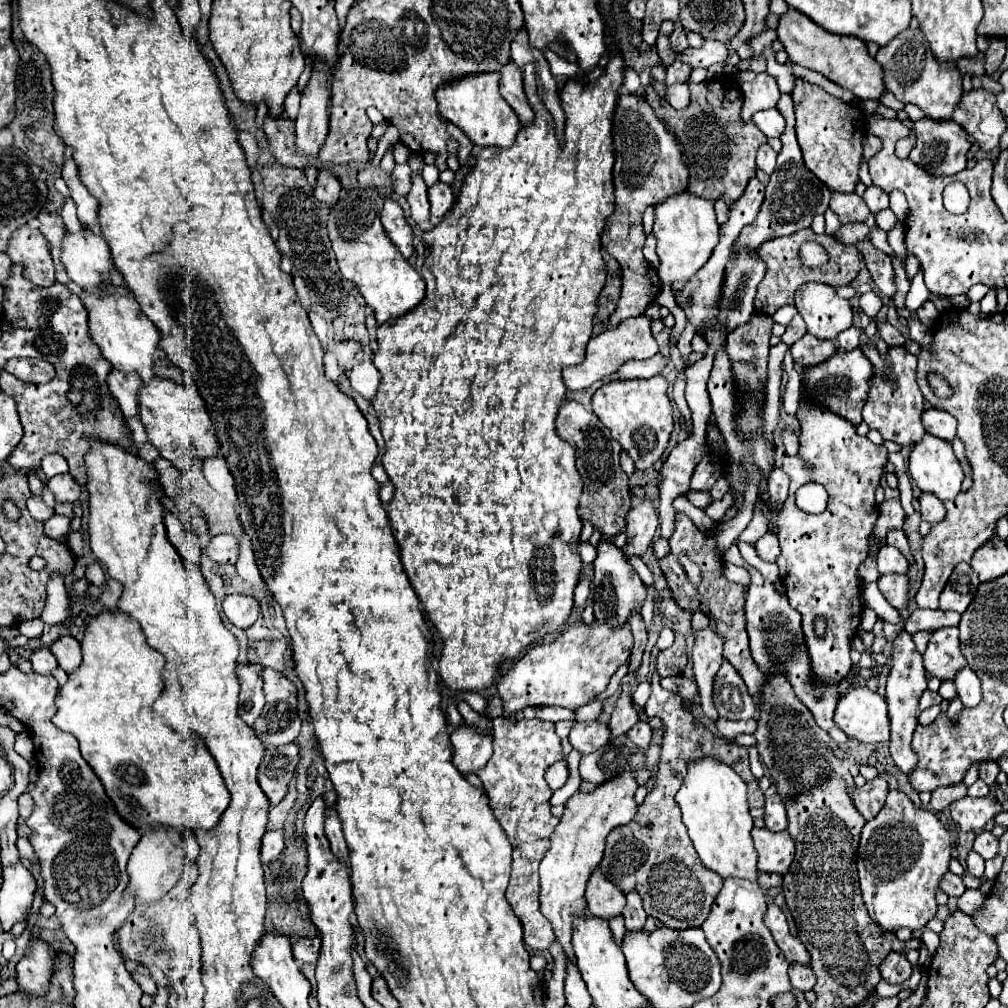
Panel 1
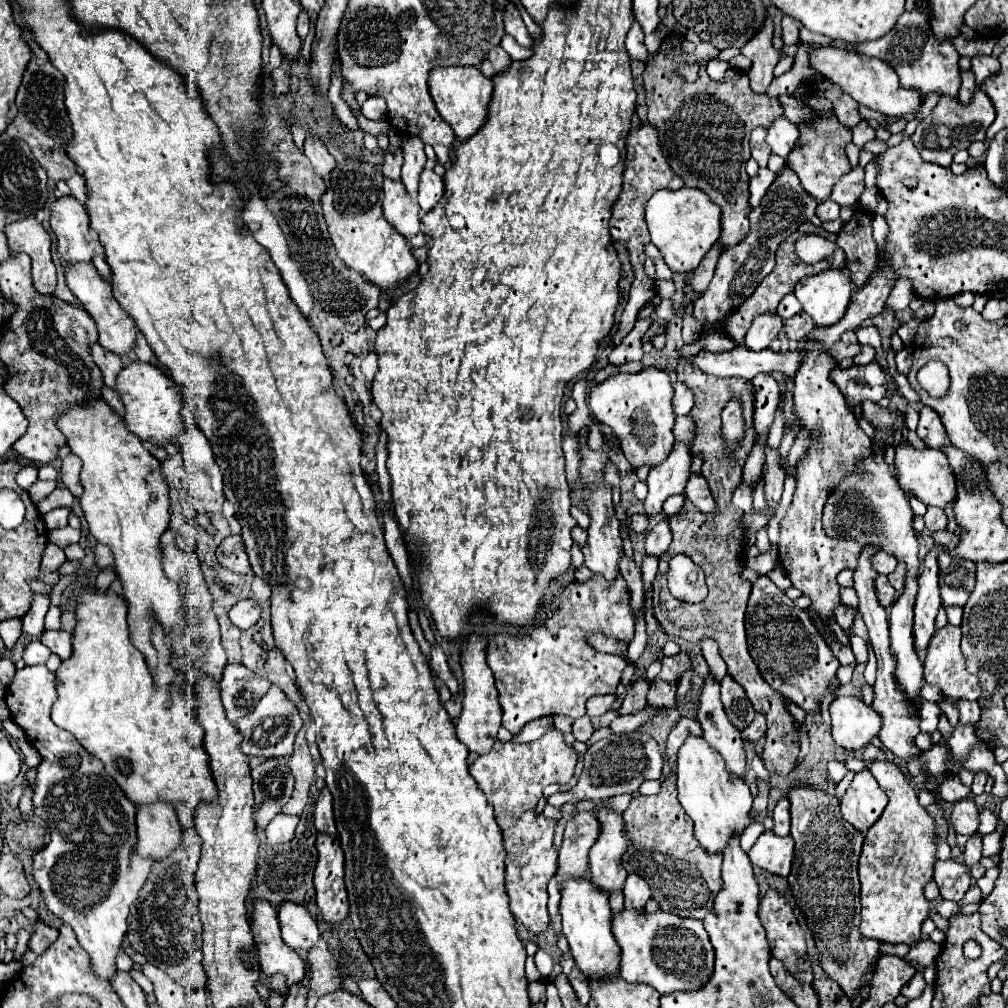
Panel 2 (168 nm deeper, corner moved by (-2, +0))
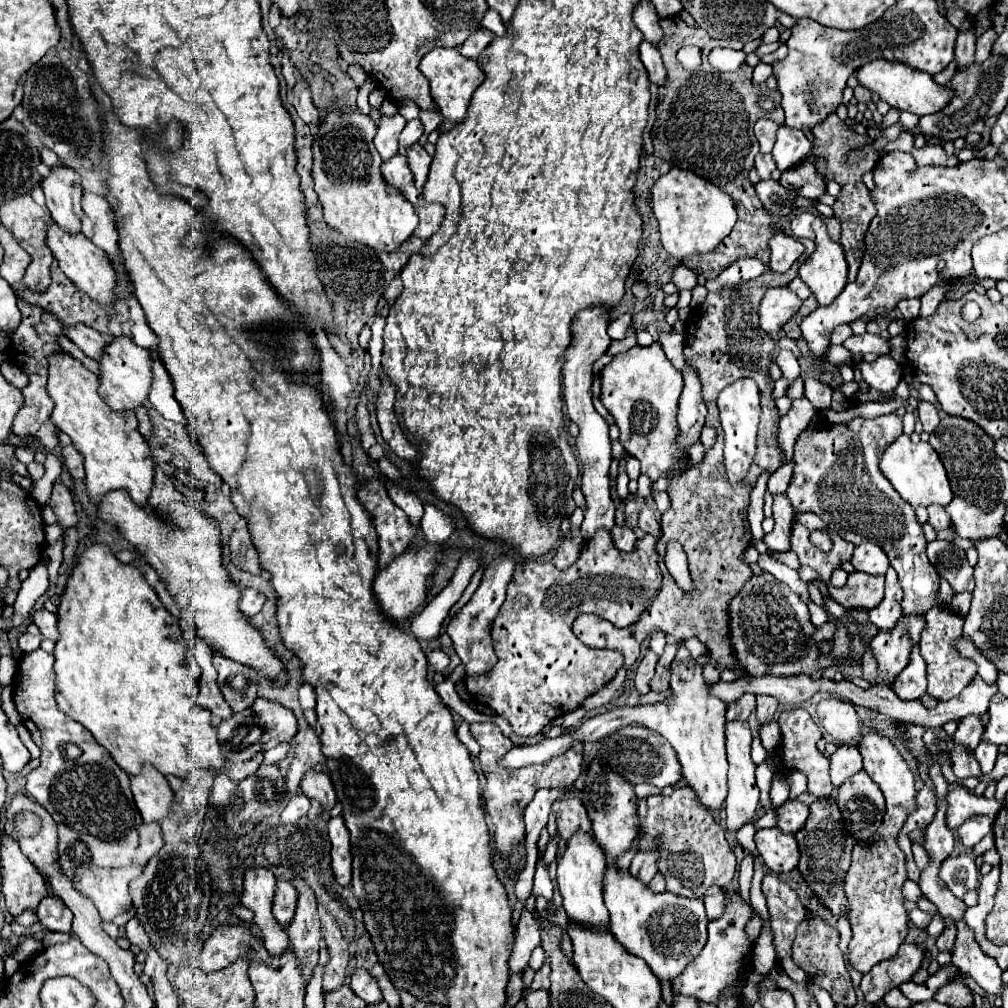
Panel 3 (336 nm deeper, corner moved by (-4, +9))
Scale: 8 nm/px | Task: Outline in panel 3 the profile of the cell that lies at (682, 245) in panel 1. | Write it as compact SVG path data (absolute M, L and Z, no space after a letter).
M673 167L655 183L651 207L659 221L661 245L679 261L695 253L703 255L713 251L737 221L735 205L727 193L703 177L677 167Z

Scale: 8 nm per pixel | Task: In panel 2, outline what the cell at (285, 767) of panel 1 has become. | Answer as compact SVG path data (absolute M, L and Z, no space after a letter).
M271 758L251 770L255 808L253 818L259 830L281 812L293 792L293 776L283 758Z

